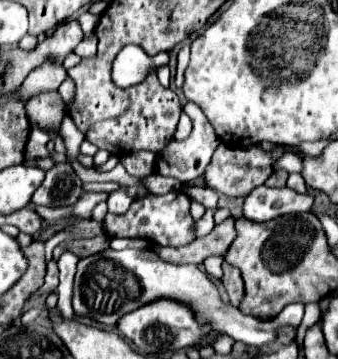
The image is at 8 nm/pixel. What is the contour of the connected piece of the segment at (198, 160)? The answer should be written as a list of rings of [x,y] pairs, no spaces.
[[[189,101],[189,103],[183,107],[183,111],[191,117],[191,121],[193,121],[193,131],[191,131],[191,135],[189,135],[185,141],[171,141],[171,143],[167,143],[167,147],[163,147],[163,151],[161,151],[161,153],[157,155],[157,159],[155,159],[155,173],[165,175],[165,177],[175,177],[175,179],[179,179],[181,183],[189,183],[189,181],[195,181],[197,177],[203,175],[205,167],[207,167],[209,161],[211,161],[213,151],[215,151],[217,145],[219,145],[219,137],[215,135],[211,123],[207,121],[207,117],[203,115],[203,111],[201,111],[195,103]]]

